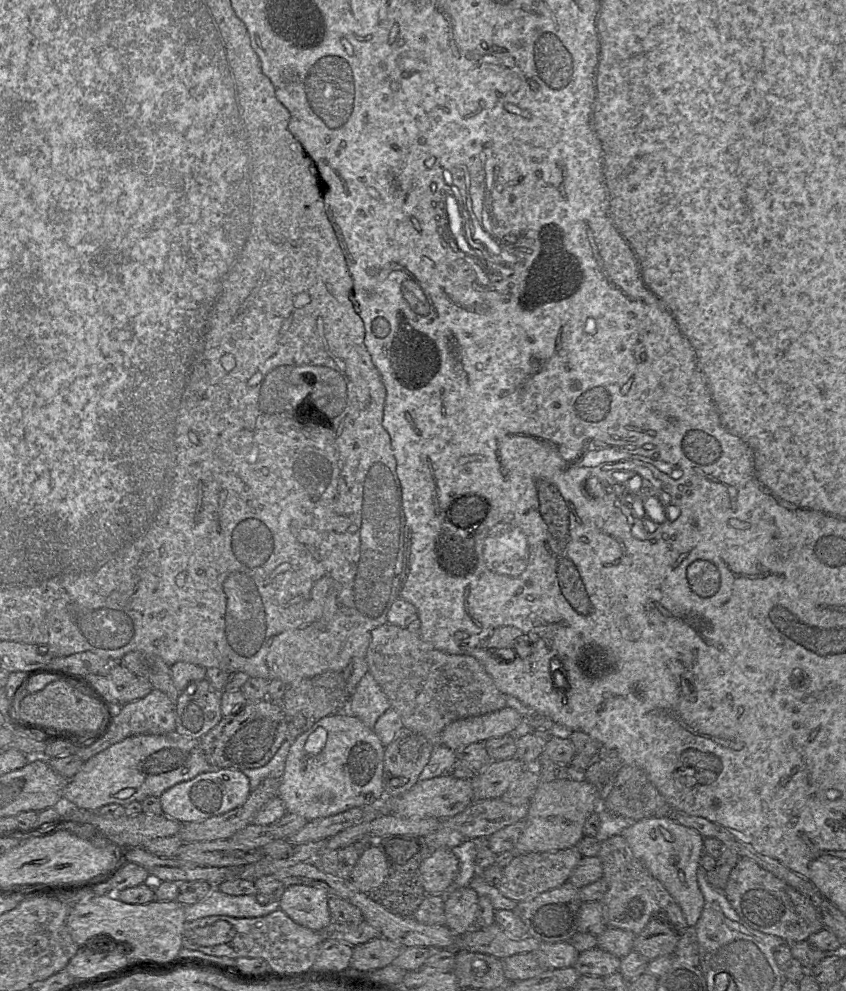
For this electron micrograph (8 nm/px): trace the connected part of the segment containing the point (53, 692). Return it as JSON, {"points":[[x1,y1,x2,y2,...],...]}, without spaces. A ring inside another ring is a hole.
{"points":[[52,680,34,694,15,703,18,715,29,722,51,730,67,730,82,737,92,735,105,718,103,706,64,680]]}

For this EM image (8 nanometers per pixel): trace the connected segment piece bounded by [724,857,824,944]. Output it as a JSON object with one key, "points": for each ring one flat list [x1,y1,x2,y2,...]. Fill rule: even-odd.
{"points":[[747,857,739,858,736,866,730,873,724,894,739,917,751,928,781,937,787,944,805,941,811,934,824,928,819,911,806,896]]}

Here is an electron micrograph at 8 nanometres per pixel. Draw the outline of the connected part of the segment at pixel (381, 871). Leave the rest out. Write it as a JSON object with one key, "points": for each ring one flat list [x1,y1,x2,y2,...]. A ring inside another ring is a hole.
{"points":[[368,844,348,880,357,891,368,893,379,888,388,876,389,869,385,855,376,844]]}

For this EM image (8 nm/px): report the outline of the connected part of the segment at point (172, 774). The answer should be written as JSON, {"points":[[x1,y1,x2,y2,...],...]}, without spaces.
{"points":[[174,733,134,735,114,743,85,761,81,769,68,780,63,790,63,797,78,808,88,811,99,811,102,806,108,804,126,806,133,801,142,802,147,797,160,798,164,791,177,783,213,769,199,746,199,739,177,736]]}

